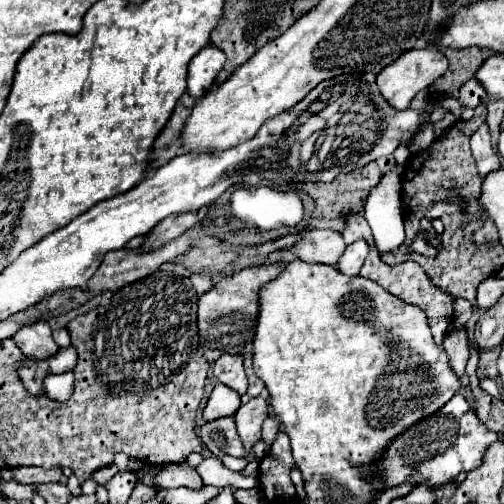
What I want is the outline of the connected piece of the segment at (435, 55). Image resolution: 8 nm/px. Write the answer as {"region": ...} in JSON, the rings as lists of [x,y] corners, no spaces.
{"region":[[[434,46],[422,48],[422,50],[412,50],[412,54],[404,54],[404,58],[400,58],[400,62],[392,62],[392,66],[388,66],[388,70],[382,70],[376,76],[376,84],[384,96],[384,100],[394,108],[394,110],[406,110],[410,106],[410,102],[414,100],[414,96],[428,88],[436,78],[440,78],[448,68],[448,60],[444,58],[444,54],[440,54],[440,50],[436,50]]]}

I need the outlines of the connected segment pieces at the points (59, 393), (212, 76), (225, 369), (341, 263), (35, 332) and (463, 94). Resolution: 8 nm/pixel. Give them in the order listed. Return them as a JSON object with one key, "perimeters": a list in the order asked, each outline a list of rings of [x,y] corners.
{"perimeters":[[[[62,372],[62,374],[50,374],[44,380],[46,386],[46,394],[52,400],[64,402],[72,396],[72,382],[74,382],[74,374],[72,372]]],[[[206,46],[200,50],[200,54],[196,54],[188,66],[188,94],[192,98],[204,96],[222,70],[224,62],[224,52],[216,50],[216,46]]],[[[222,354],[214,366],[212,366],[212,372],[216,376],[216,380],[232,390],[236,390],[238,394],[246,394],[246,388],[248,388],[248,380],[246,380],[246,372],[244,372],[244,366],[242,366],[242,356],[236,354]]],[[[364,240],[346,246],[346,252],[336,264],[336,270],[340,270],[346,276],[356,276],[366,260],[366,254],[368,254],[368,244]]],[[[36,322],[18,330],[18,334],[12,340],[16,340],[16,346],[20,346],[20,350],[32,360],[52,358],[58,352],[58,344],[52,338],[48,322]]],[[[470,78],[460,90],[460,102],[468,108],[476,108],[480,102],[484,102],[484,98],[486,98],[486,90],[478,78]]]]}

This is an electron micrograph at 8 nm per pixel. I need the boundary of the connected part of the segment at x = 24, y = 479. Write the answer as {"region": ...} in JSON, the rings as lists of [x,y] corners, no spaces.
{"region":[[[20,468],[20,470],[12,470],[14,472],[14,480],[18,480],[20,484],[46,484],[46,482],[60,482],[62,480],[62,470],[60,468]]]}

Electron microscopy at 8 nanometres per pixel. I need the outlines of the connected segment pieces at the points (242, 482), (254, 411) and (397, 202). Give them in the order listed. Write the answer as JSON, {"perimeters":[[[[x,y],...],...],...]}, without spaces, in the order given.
{"perimeters":[[[[206,458],[206,460],[202,460],[202,464],[196,470],[198,470],[200,478],[206,484],[212,484],[212,486],[218,486],[218,488],[224,488],[224,486],[256,488],[258,486],[256,478],[248,478],[248,476],[244,476],[240,472],[228,470],[218,458]]],[[[252,398],[248,404],[242,404],[238,408],[238,412],[234,414],[236,418],[236,426],[238,426],[238,434],[244,442],[244,446],[248,446],[248,454],[246,458],[252,462],[256,460],[256,456],[252,454],[252,444],[258,442],[262,438],[262,422],[266,420],[270,412],[270,406],[264,398]]],[[[396,164],[386,172],[376,188],[370,190],[364,218],[368,220],[378,252],[392,252],[404,242],[404,224],[402,224],[402,166]]]]}

